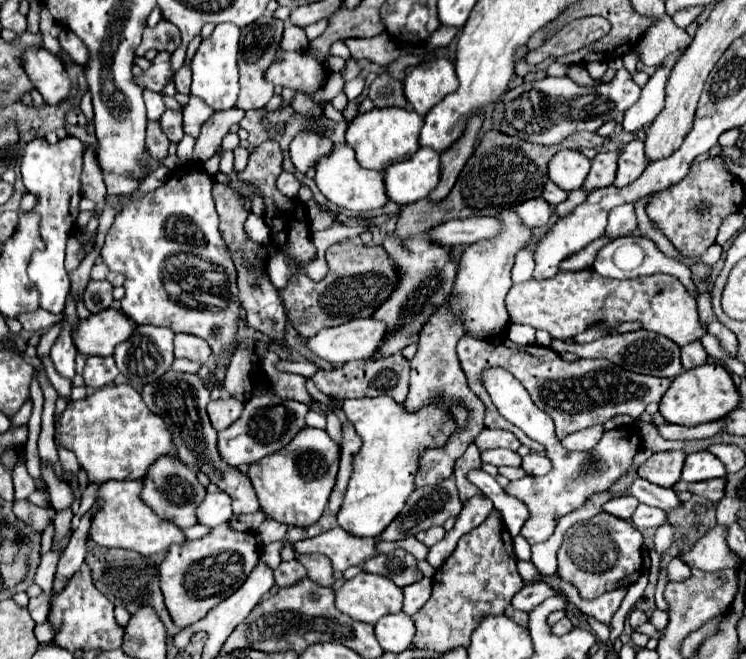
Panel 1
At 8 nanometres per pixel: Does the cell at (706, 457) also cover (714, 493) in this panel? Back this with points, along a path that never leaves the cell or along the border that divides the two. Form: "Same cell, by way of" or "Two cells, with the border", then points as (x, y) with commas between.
Two cells, with the border (681, 479), (684, 480), (684, 482), (694, 483), (701, 482), (704, 480), (711, 480), (714, 478), (725, 477)

